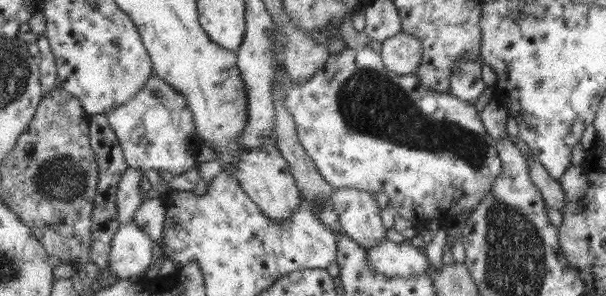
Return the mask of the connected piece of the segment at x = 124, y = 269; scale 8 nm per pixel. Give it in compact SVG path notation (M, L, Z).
M133 221L120 224L109 251L109 272L120 279L129 279L133 274L147 271L155 244Z

